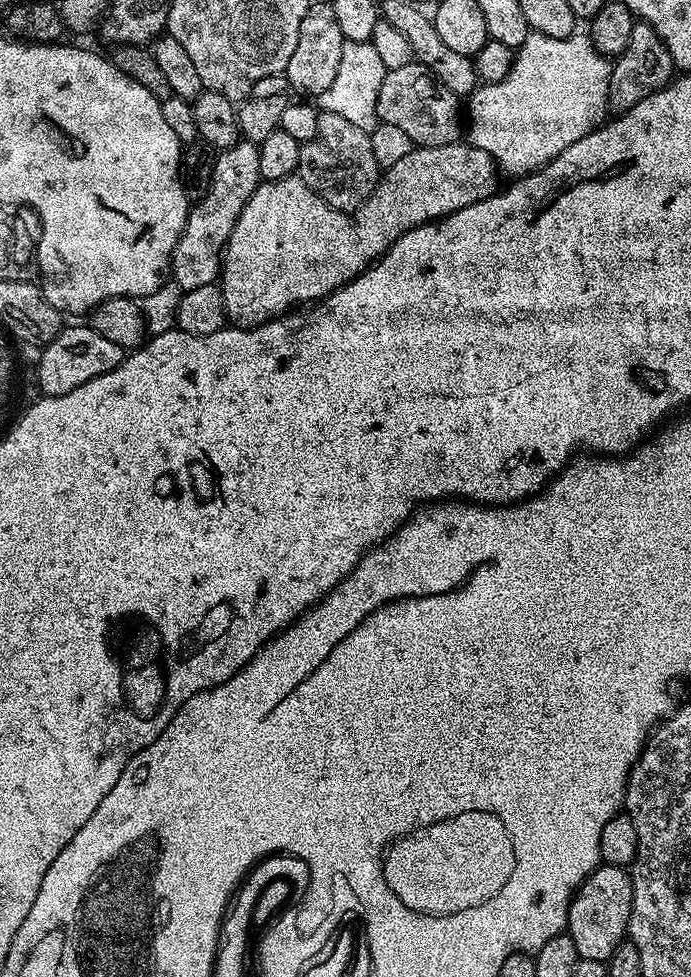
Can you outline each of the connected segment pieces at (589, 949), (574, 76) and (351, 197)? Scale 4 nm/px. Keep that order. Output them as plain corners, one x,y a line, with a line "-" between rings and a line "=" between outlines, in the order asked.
601,863
580,883
568,907
566,934
574,942
579,959
608,961
619,944
628,936
632,913
632,877
628,868
=
529,31
526,42
515,49
510,74
497,84
481,83
467,101
467,139
478,150
486,150
501,173
509,172
509,177
519,178
529,172
537,172
558,158
566,146
574,146
578,138
586,138
586,134
605,123
609,115
607,112
610,112
608,95
612,64
609,57
603,56
594,47
587,35
580,35
550,38
541,32
=
321,111
318,115
316,137
301,143
298,175
331,208
351,214
375,190
380,182
382,169
375,161
369,133
358,130
358,126
346,122
346,118
341,118
339,114

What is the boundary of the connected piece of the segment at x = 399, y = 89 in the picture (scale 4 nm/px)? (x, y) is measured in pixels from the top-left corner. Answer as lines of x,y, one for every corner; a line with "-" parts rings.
415,62
385,71
382,78
382,90
378,90
376,118
379,123
389,123
393,126
398,126
407,137
412,139
413,145
422,148
455,144
462,136
461,97
455,96
450,90
446,90
446,86
442,86
433,78
431,70

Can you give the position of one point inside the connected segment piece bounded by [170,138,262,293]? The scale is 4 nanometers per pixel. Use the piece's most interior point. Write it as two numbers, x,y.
196,260

